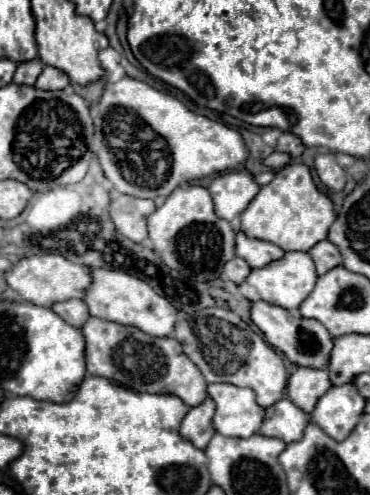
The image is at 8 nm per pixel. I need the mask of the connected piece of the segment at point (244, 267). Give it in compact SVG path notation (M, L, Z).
M232 258L232 260L224 266L224 276L226 276L228 280L236 282L236 284L242 284L242 282L248 278L250 270L252 270L252 268L250 268L242 258Z

